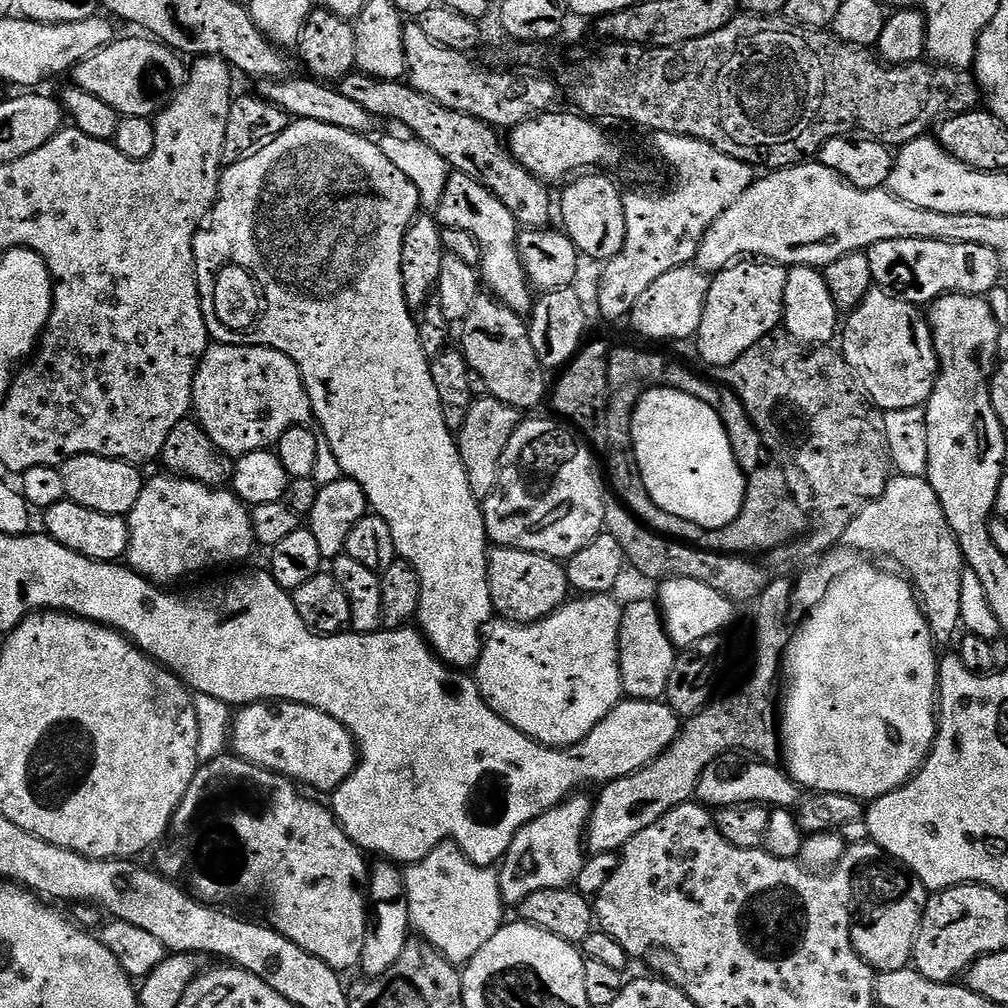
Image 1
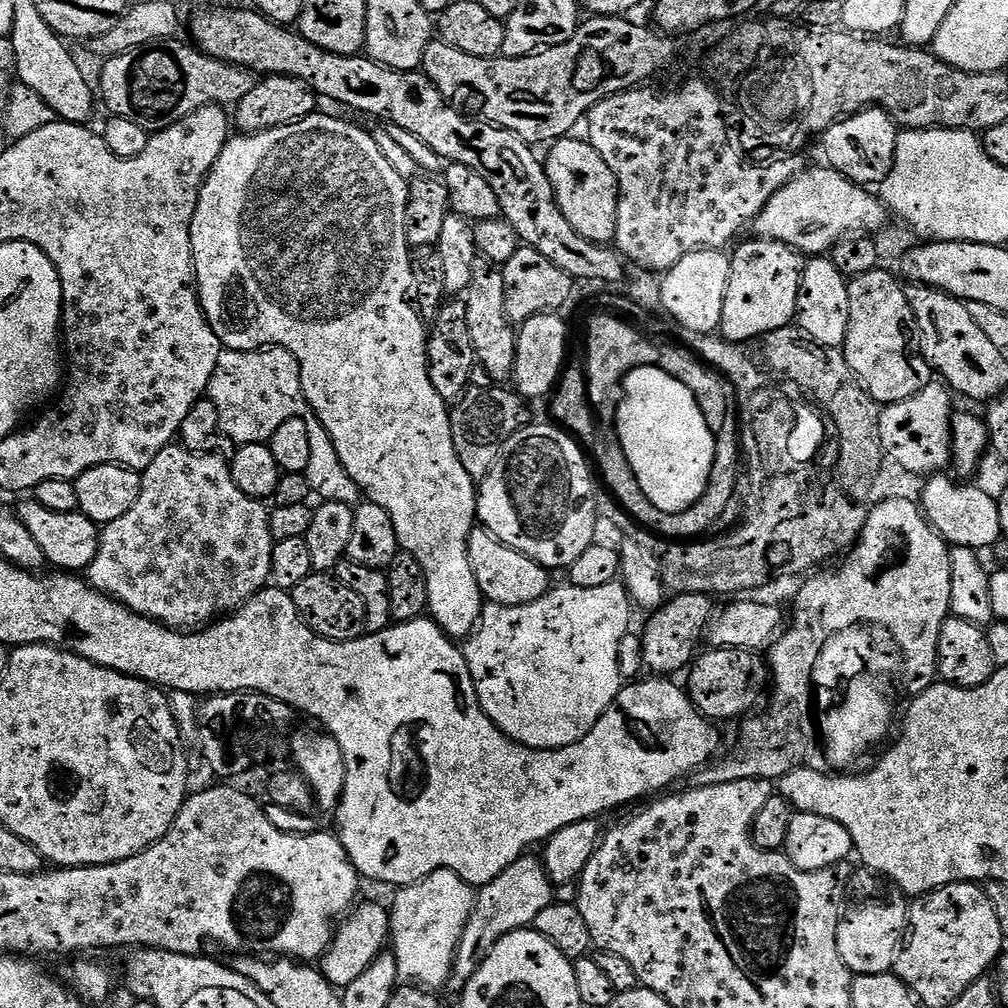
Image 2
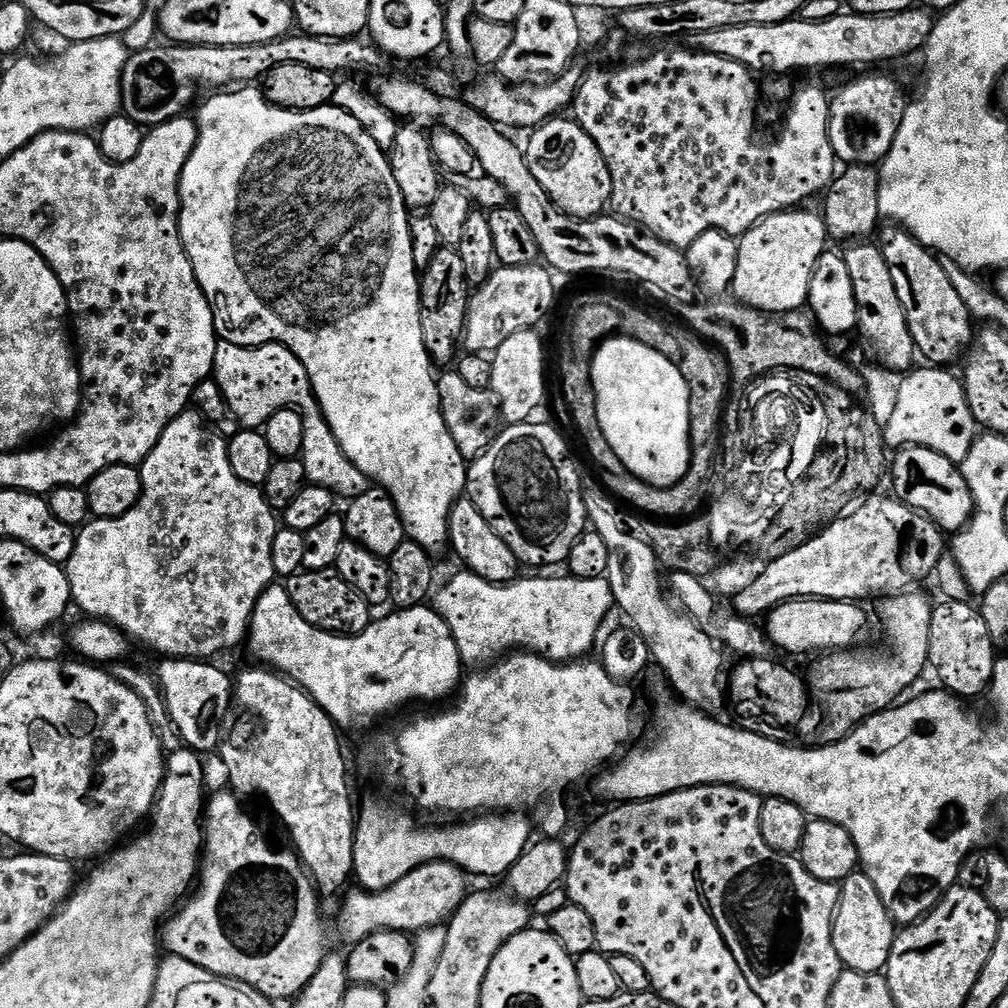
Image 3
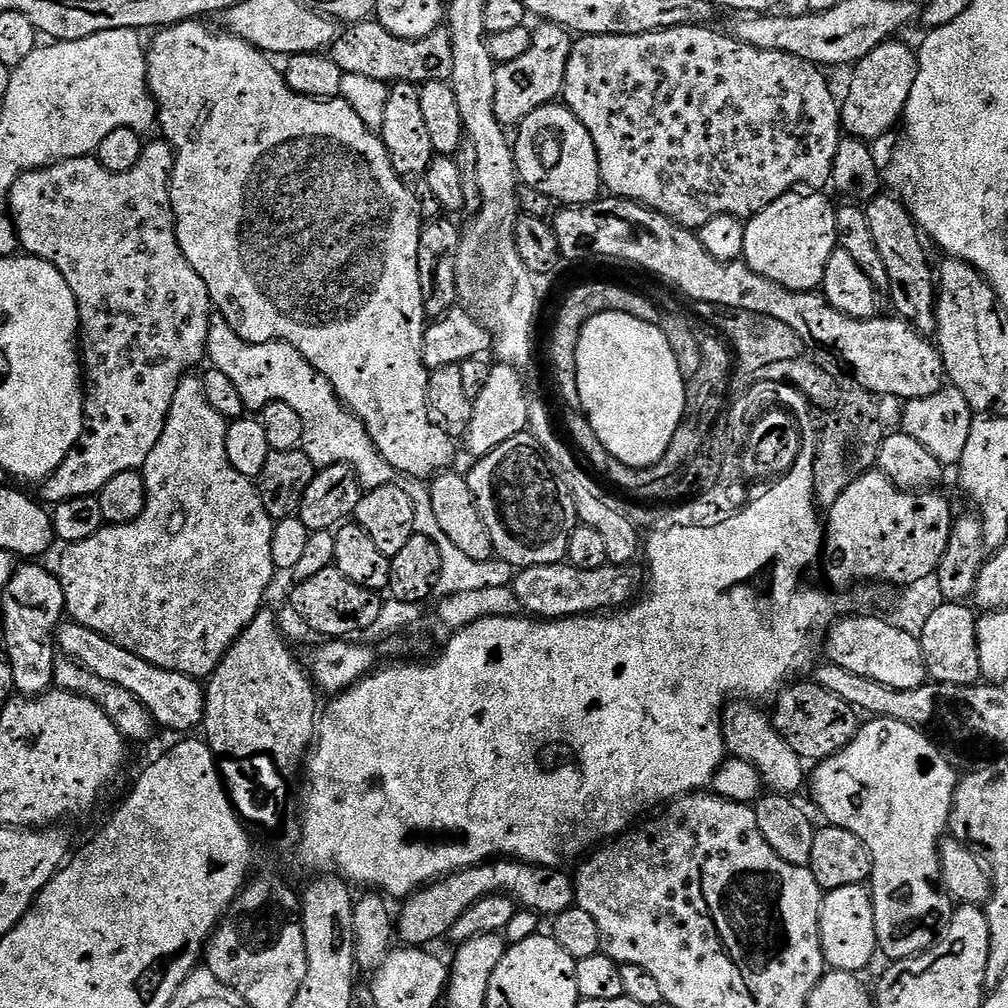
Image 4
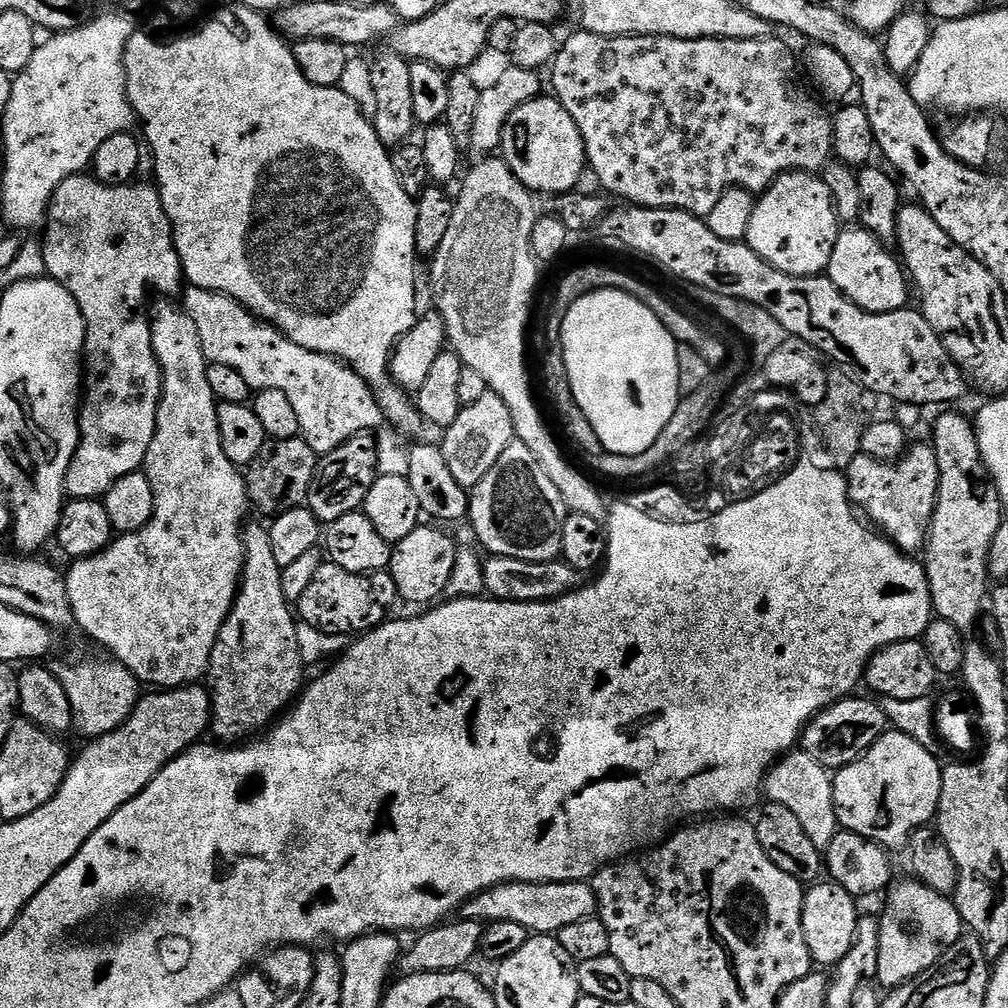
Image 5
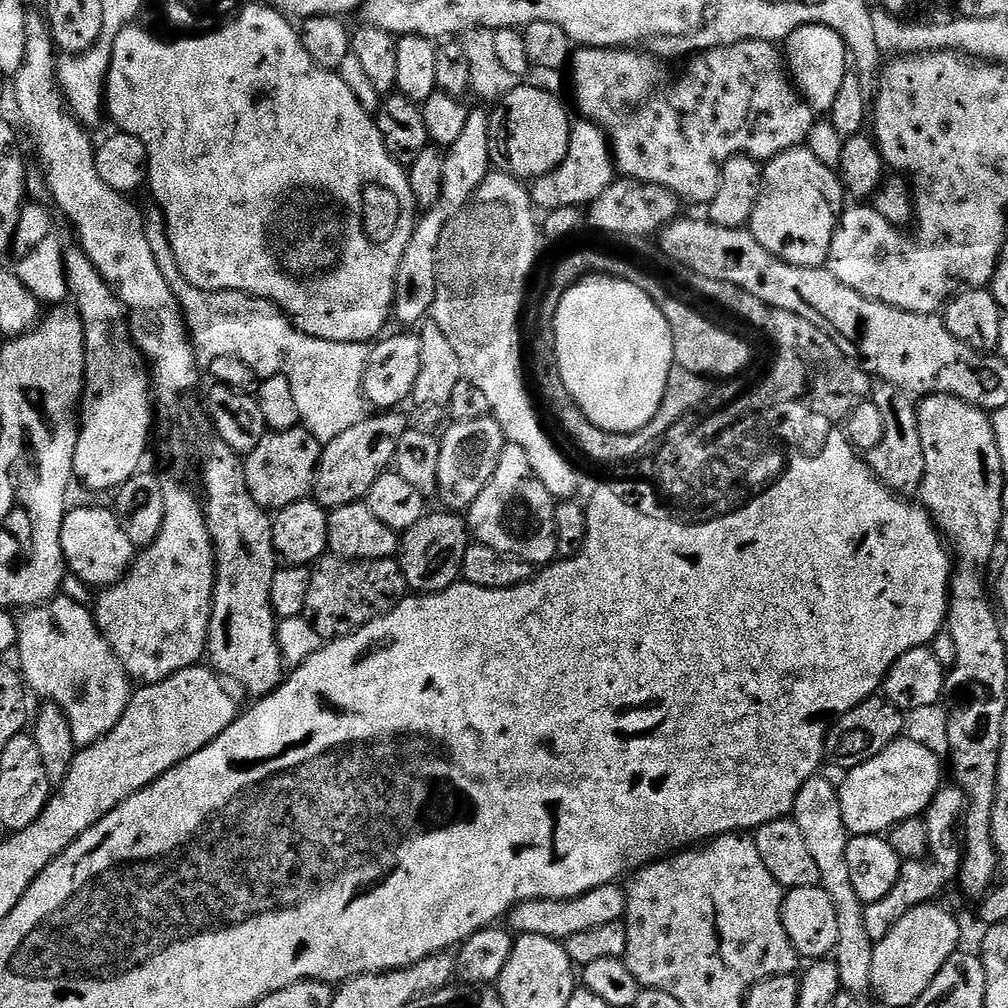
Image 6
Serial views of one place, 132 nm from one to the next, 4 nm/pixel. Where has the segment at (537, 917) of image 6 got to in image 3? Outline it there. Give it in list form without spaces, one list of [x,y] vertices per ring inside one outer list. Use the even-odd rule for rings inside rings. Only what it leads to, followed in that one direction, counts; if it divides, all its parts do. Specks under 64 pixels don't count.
[[[435,860],[410,870],[406,878],[398,878],[394,886],[381,892],[349,891],[343,897],[344,905],[340,908],[340,936],[353,945],[375,932],[415,934],[427,928],[441,927],[452,919],[464,897],[469,895],[467,879],[464,869],[457,864],[451,864],[449,860]]]

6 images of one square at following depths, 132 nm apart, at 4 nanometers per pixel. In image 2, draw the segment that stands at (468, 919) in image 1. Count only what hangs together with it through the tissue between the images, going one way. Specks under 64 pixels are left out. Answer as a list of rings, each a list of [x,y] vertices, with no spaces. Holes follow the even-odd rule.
[[[441,870],[397,892],[390,903],[390,951],[396,957],[399,979],[416,986],[447,985],[456,948],[476,905],[477,889],[458,874]]]

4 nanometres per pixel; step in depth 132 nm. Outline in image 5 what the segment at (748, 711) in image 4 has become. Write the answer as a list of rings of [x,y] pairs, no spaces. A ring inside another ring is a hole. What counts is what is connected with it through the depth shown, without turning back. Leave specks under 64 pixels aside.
[[[793,750],[784,753],[779,760],[773,764],[768,775],[764,777],[763,795],[771,803],[778,806],[786,806],[791,810],[798,823],[806,829],[806,834],[821,850],[827,850],[830,842],[834,842],[836,833],[841,831],[840,823],[836,817],[834,806],[833,773],[823,768],[810,754],[802,750]]]

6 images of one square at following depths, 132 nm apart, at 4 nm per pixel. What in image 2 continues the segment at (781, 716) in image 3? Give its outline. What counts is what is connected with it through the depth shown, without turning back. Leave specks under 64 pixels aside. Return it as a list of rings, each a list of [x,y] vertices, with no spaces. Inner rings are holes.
[[[709,647],[707,651],[701,651],[686,672],[686,691],[692,705],[709,722],[721,722],[720,720],[732,720],[735,716],[743,718],[749,715],[757,707],[756,699],[764,688],[765,661],[761,657],[760,661],[756,657],[759,655],[747,648]]]

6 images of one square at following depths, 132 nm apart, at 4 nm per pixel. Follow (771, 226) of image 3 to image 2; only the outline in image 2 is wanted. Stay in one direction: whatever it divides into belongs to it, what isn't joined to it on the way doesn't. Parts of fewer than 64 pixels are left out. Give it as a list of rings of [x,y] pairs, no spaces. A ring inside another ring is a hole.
[[[751,238],[736,253],[731,253],[730,282],[726,302],[722,302],[722,322],[718,329],[730,344],[753,340],[795,321],[802,271],[801,253],[773,240]]]

